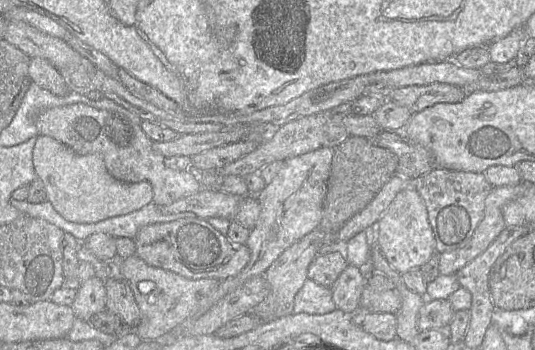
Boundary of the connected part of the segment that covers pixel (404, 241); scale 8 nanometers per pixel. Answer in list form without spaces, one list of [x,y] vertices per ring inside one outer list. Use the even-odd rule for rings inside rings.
[[[414,186],[399,192],[379,218],[376,224],[376,244],[390,266],[400,274],[420,268],[436,253],[427,208]]]

